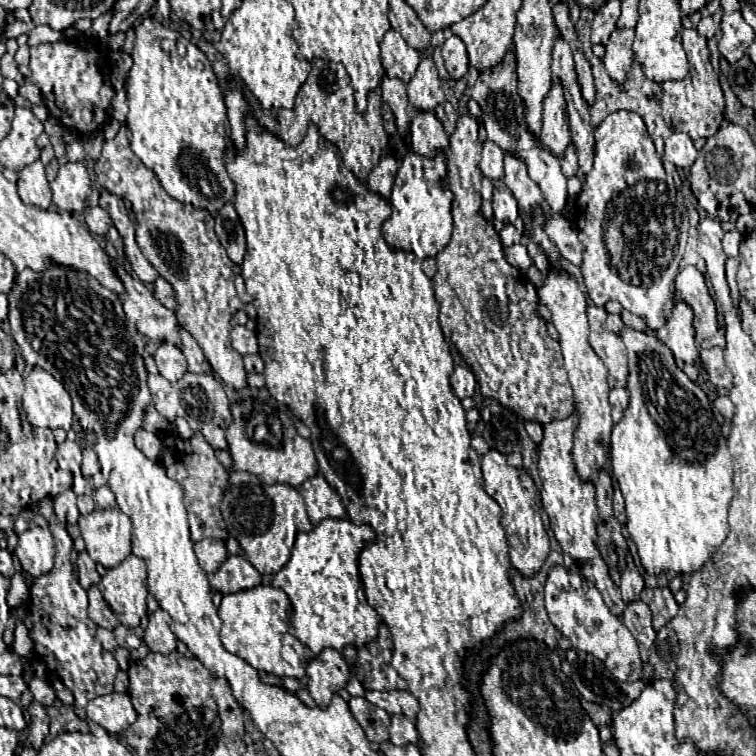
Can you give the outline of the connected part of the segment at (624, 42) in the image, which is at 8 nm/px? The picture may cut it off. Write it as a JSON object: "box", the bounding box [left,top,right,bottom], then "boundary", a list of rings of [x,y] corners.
{"box":[602,29,634,83],"boundary":[[[616,29],[606,47],[606,55],[602,57],[606,71],[610,73],[610,77],[618,83],[622,83],[626,79],[626,73],[632,65],[632,41],[634,41],[634,31],[632,29]]]}

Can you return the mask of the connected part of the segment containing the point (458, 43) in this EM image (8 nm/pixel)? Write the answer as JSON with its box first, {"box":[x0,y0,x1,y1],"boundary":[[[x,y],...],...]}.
{"box":[442,35,468,79],"boundary":[[[450,35],[444,45],[442,45],[442,57],[446,71],[450,73],[452,79],[462,79],[468,71],[468,53],[460,37]]]}

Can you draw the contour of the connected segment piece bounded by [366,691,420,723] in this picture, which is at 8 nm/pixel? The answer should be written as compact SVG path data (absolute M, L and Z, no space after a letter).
M368 691L366 699L372 705L384 707L390 715L404 713L412 723L416 721L416 715L420 711L420 705L410 691Z

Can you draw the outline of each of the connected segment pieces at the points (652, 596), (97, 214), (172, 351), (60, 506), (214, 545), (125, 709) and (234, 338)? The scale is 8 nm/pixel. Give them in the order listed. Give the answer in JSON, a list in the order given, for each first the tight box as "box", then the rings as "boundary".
[{"box":[640,589,678,631],"boundary":[[[642,589],[640,599],[650,607],[652,611],[652,627],[658,631],[660,627],[664,627],[676,613],[678,613],[678,603],[672,595],[672,591],[666,589]]]},{"box":[84,207,112,235],"boundary":[[[102,207],[86,209],[86,211],[84,211],[84,217],[86,217],[88,229],[90,229],[94,235],[106,235],[108,229],[112,227],[112,219],[110,219],[108,211],[102,209]]]},{"box":[154,343,188,381],"boundary":[[[162,343],[154,353],[154,361],[160,375],[168,381],[178,381],[188,371],[182,351],[172,343]]]},{"box":[53,488,80,524],"boundary":[[[70,488],[53,498],[54,512],[61,523],[74,524],[78,522],[80,513],[76,504],[77,495]]]},{"box":[194,539,228,573],"boundary":[[[202,539],[194,545],[194,549],[196,549],[198,563],[206,573],[216,573],[218,567],[228,557],[228,551],[222,539]]]},{"box":[86,693,136,733],"boundary":[[[110,693],[92,699],[86,705],[86,717],[108,733],[122,733],[136,721],[136,711],[132,707],[128,693]]]},{"box":[230,325,258,355],"boundary":[[[242,325],[232,327],[232,331],[230,331],[230,343],[232,343],[232,347],[234,347],[240,355],[258,353],[258,343],[256,343],[254,331],[248,331],[248,329],[242,327]]]}]

